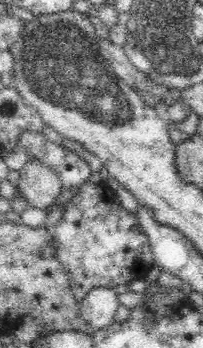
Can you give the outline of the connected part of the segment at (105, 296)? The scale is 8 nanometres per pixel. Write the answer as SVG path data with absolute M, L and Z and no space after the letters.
M103 287L88 292L79 303L79 310L82 319L94 332L109 326L123 314L118 295L114 290Z

